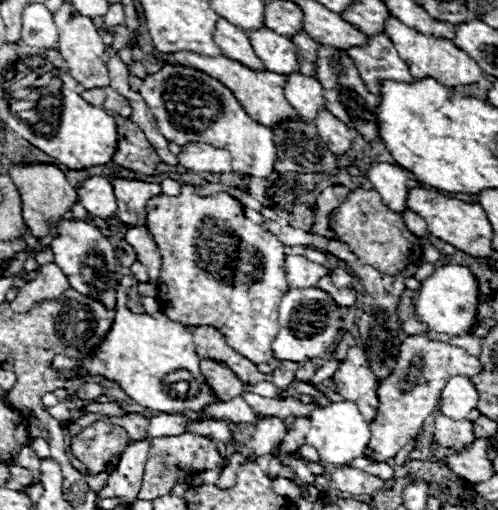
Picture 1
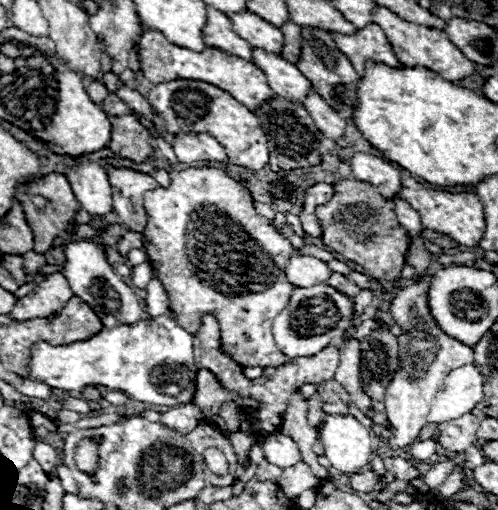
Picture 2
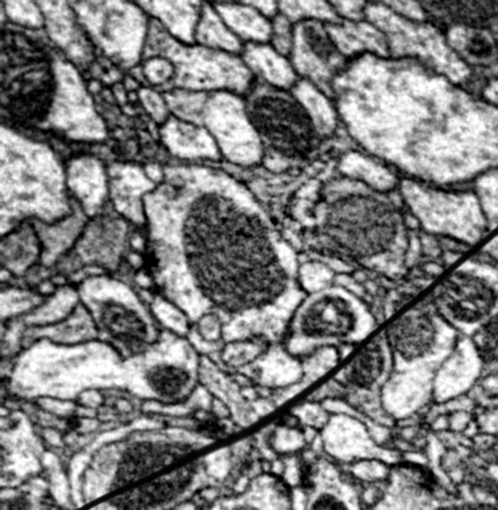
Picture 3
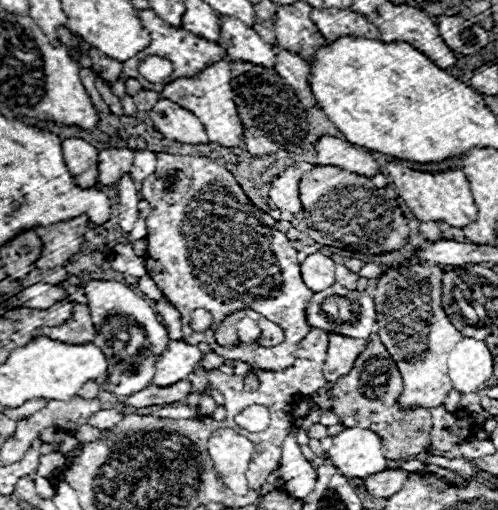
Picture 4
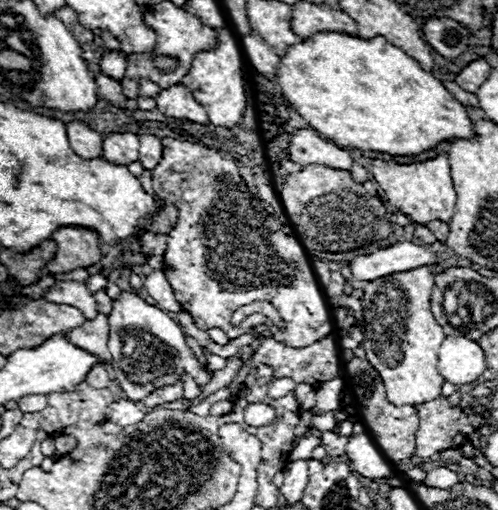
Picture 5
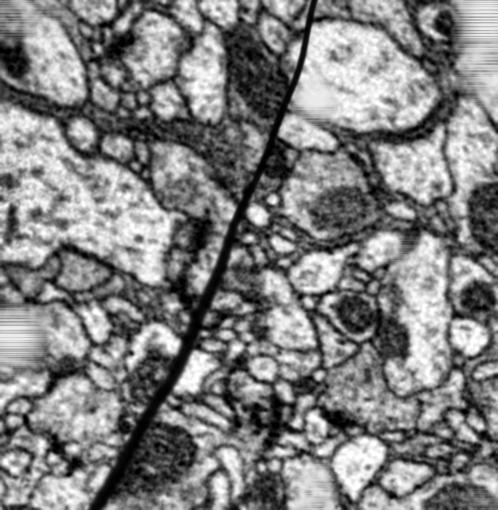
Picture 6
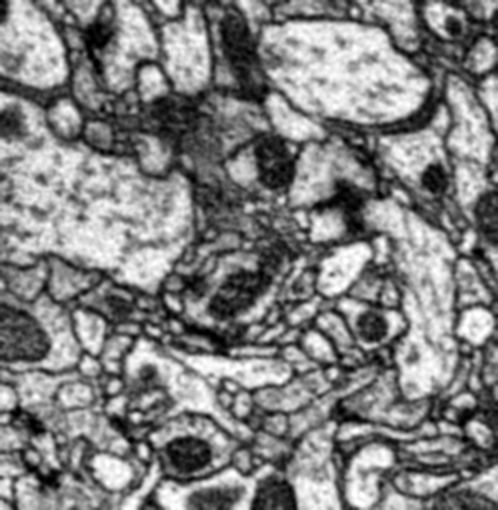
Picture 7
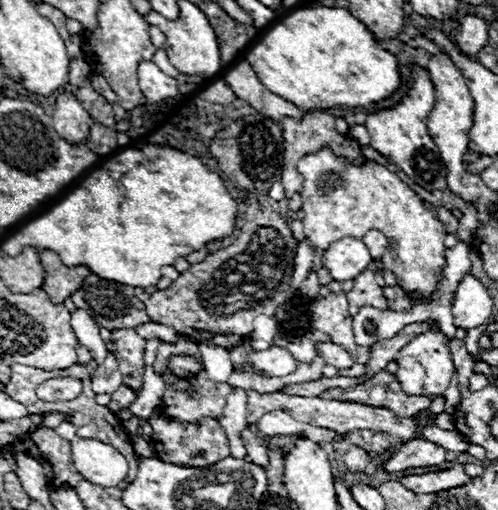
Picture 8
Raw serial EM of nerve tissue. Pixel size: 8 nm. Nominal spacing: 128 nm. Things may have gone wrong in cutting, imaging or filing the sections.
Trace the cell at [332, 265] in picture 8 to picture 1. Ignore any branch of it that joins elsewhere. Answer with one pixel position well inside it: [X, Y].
[302, 274]

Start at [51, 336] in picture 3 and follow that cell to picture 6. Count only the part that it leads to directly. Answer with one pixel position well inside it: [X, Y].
[112, 357]

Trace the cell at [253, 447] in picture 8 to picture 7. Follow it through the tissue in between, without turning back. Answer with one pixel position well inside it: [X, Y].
[192, 380]

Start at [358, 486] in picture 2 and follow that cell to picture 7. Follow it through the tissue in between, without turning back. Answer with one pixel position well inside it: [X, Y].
[418, 484]

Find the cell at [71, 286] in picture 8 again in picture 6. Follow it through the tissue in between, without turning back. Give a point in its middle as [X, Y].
[80, 273]

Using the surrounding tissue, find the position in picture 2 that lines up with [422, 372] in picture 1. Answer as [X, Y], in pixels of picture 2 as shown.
[422, 372]

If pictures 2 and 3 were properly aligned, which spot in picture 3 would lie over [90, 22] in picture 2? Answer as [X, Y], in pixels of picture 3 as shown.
[92, 25]

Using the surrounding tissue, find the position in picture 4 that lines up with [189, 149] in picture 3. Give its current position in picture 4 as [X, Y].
[186, 144]

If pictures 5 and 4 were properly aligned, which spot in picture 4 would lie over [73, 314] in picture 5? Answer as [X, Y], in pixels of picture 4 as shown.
[64, 318]

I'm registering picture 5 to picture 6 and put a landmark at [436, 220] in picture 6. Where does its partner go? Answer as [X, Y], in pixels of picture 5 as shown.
[431, 228]

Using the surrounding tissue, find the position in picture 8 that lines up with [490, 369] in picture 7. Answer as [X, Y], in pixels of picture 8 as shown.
[486, 364]

